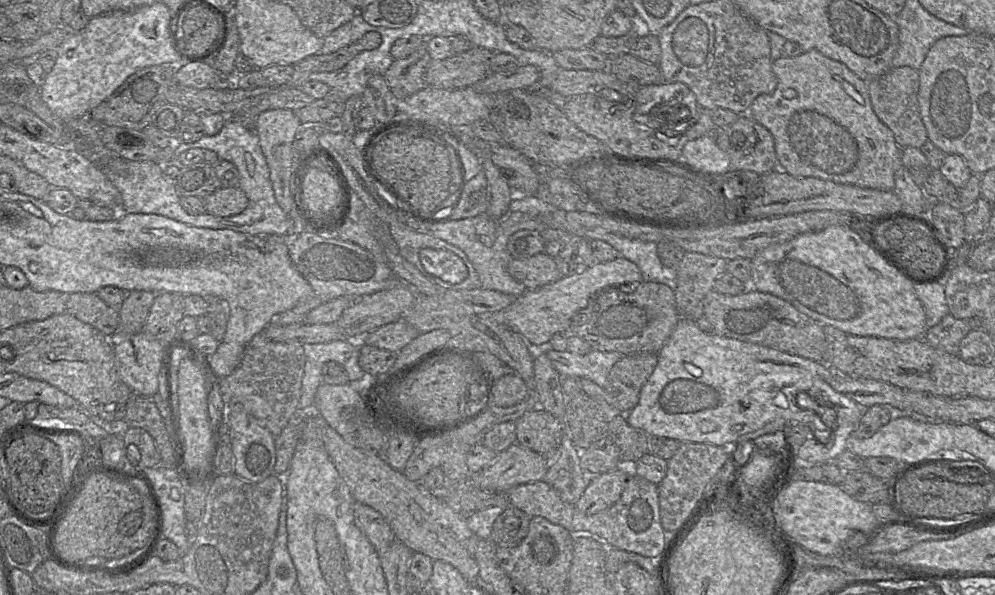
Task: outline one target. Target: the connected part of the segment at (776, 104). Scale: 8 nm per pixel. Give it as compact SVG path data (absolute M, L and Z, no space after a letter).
M816 50L803 52L801 55L791 58L781 57L773 62L772 70L777 78L776 89L770 94L758 96L752 103L748 115L772 134L779 167L791 176L797 178L812 177L829 180L837 184L847 184L882 191L893 191L895 186L895 172L902 166L902 148L895 142L893 132L881 122L875 114L872 108L867 82L860 79L843 63L832 60Z

